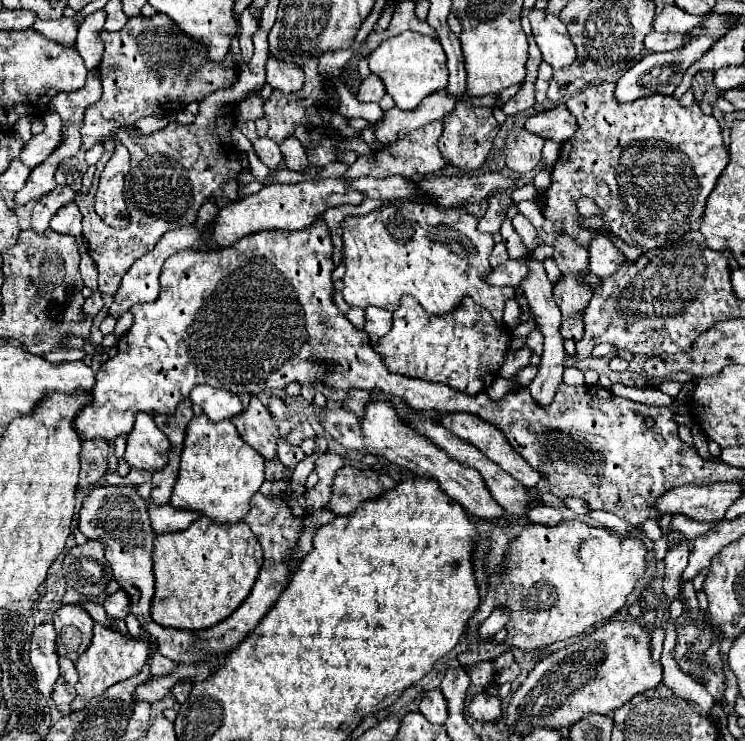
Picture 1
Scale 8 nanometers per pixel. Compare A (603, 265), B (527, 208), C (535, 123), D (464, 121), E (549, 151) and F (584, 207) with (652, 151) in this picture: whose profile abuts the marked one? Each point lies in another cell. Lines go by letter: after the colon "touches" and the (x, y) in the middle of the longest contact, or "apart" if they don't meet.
A: touches (590, 238)
B: touches (542, 212)
C: touches (576, 119)
D: apart
E: touches (557, 159)
F: touches (590, 199)

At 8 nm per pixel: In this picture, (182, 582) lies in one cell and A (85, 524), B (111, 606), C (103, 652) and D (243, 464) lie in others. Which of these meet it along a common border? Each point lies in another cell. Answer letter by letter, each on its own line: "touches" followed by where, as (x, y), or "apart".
A: touches (154, 577)
B: apart
C: apart
D: touches (220, 522)

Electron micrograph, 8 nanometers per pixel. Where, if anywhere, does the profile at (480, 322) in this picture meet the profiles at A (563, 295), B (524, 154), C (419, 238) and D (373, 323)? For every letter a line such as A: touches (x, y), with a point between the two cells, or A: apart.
A: apart
B: apart
C: touches (451, 309)
D: touches (390, 328)

